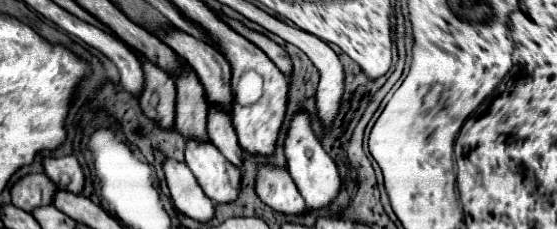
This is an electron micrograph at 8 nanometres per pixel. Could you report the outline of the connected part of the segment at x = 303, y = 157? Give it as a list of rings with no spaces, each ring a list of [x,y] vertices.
[[[297,113],[291,129],[289,129],[289,137],[285,141],[285,155],[289,159],[289,173],[301,193],[301,197],[305,199],[305,203],[311,209],[325,209],[331,207],[333,201],[337,199],[343,183],[339,177],[339,169],[335,165],[335,161],[327,155],[327,151],[323,149],[323,145],[317,141],[315,133],[311,131],[311,119],[307,117],[307,113]]]

